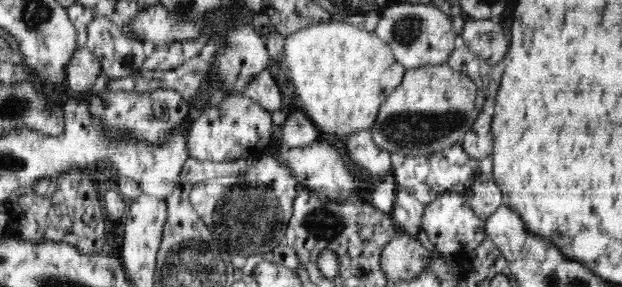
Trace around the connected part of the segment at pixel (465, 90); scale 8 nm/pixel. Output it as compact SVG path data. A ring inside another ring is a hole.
M426 65L416 69L407 69L403 82L393 94L388 96L380 108L379 118L370 132L376 146L390 153L418 156L428 155L448 149L463 141L465 134L477 122L481 112L476 102L477 87L468 75L453 69L450 65Z

